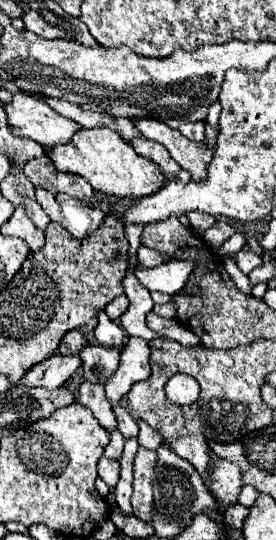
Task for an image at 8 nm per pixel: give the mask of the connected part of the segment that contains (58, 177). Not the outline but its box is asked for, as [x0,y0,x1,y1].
[23,154,93,202]

